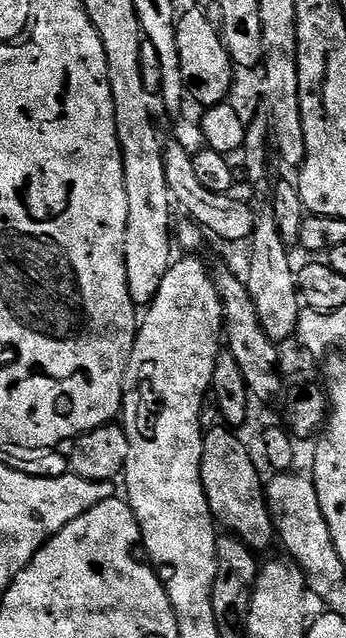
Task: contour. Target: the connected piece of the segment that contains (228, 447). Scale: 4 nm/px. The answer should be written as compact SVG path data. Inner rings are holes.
M219 426L204 433L202 446L202 486L211 514L230 533L242 539L256 552L274 543L275 533L271 513L268 511L265 482L244 444L230 427Z

